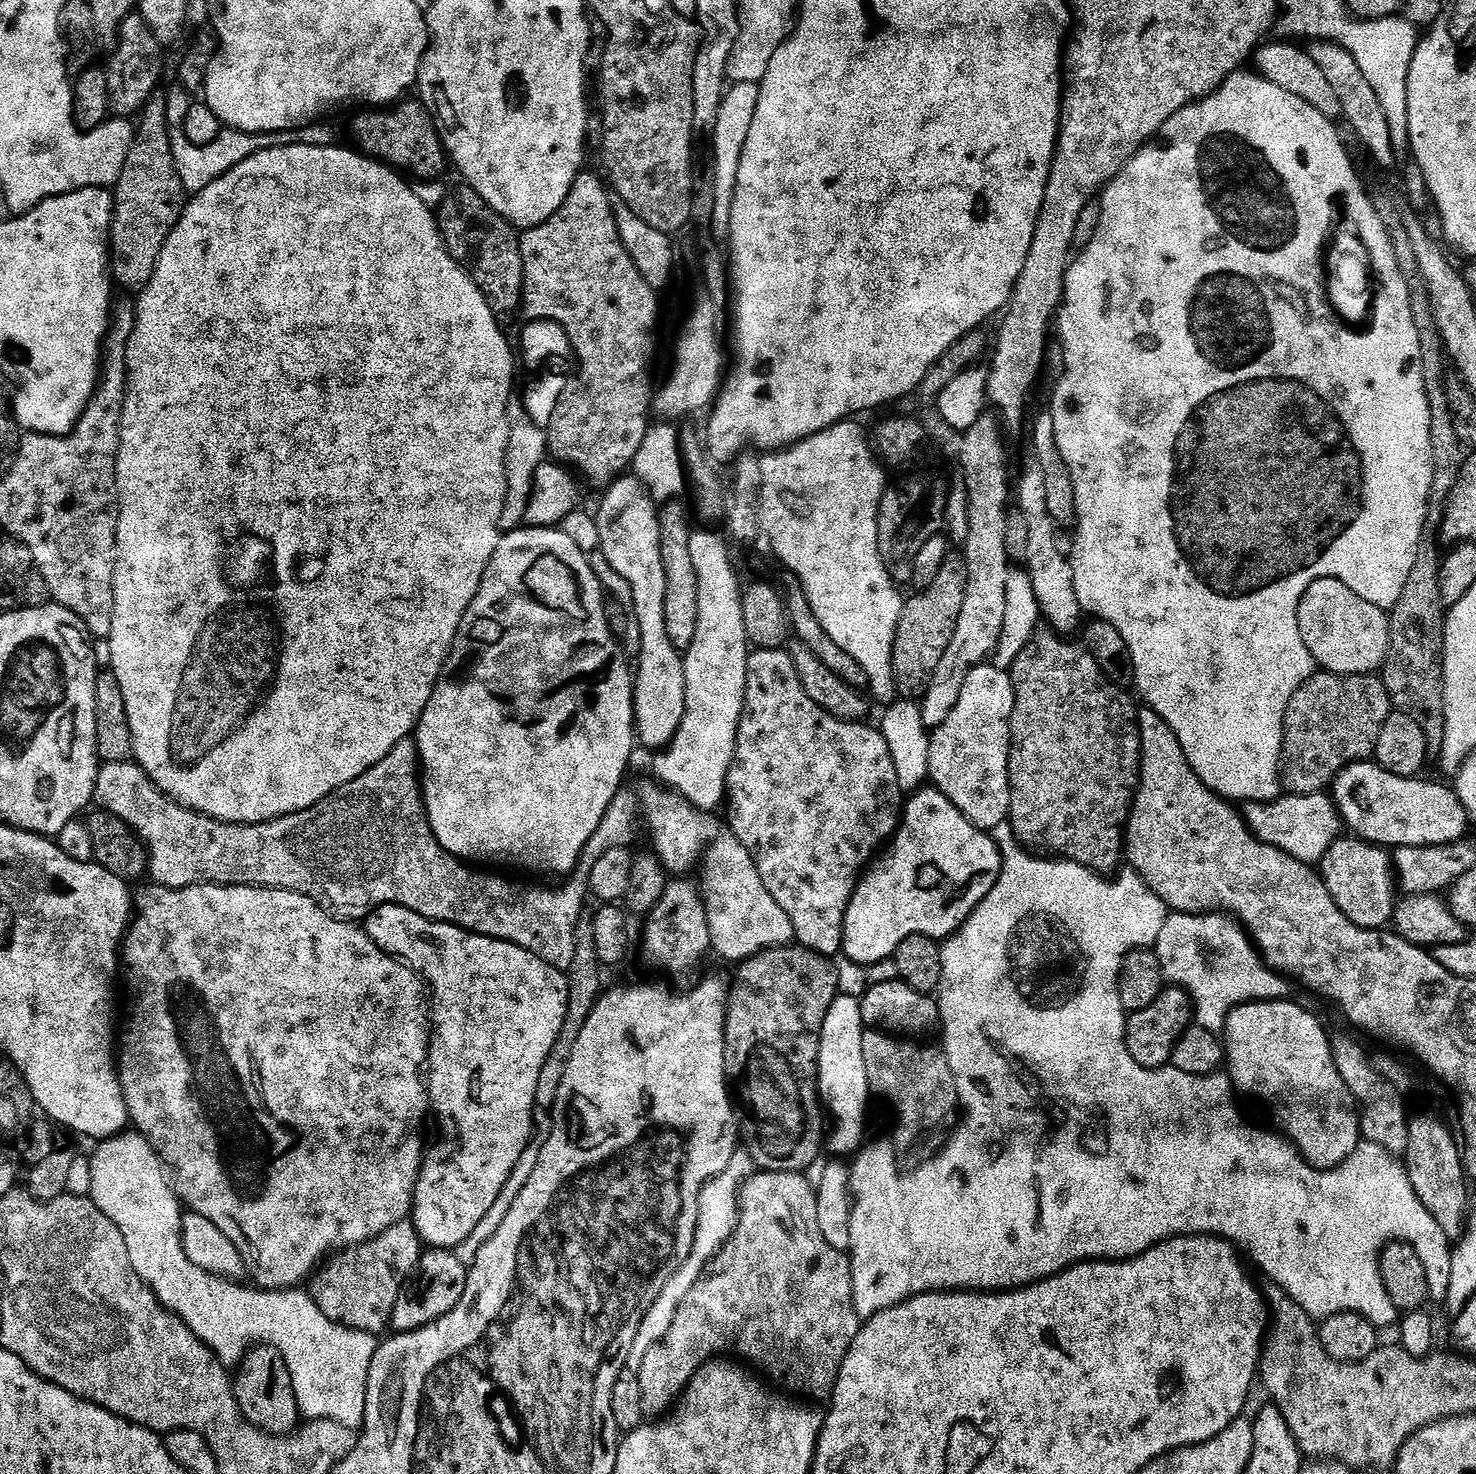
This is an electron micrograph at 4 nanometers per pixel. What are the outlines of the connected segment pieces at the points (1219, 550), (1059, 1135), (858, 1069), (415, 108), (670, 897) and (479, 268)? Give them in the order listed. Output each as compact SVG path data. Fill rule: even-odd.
M1237 74L1237 75L1235 75L1235 76L1231 76L1231 77L1230 77L1230 78L1226 78L1226 82L1225 82L1225 83L1224 83L1224 84L1223 84L1223 86L1221 86L1221 87L1220 87L1220 89L1218 89L1218 91L1216 91L1216 92L1211 92L1211 93L1210 93L1210 95L1208 95L1208 97L1207 97L1207 98L1205 98L1205 100L1198 100L1198 101L1196 101L1196 103L1194 103L1194 104L1187 104L1187 106L1185 106L1185 108L1183 108L1183 109L1182 109L1182 110L1178 110L1178 114L1174 114L1174 118L1170 118L1170 122L1166 122L1166 126L1162 126L1162 130L1161 130L1161 131L1160 131L1160 135L1159 135L1159 136L1157 136L1157 137L1155 137L1155 138L1153 138L1153 139L1151 139L1151 140L1149 140L1149 141L1148 141L1148 143L1147 143L1147 144L1145 144L1145 145L1144 145L1144 147L1143 147L1143 148L1141 148L1141 149L1140 149L1140 151L1138 151L1138 152L1136 152L1136 153L1135 153L1135 154L1134 154L1134 158L1133 158L1133 159L1132 159L1132 160L1131 160L1131 162L1130 162L1130 163L1128 163L1128 164L1127 164L1127 166L1126 166L1126 167L1125 167L1125 168L1124 168L1124 169L1122 169L1122 170L1121 170L1121 171L1120 171L1120 172L1119 172L1119 174L1118 174L1118 175L1117 175L1117 176L1116 176L1116 177L1115 177L1115 178L1114 178L1114 179L1112 179L1112 181L1111 181L1111 182L1110 182L1110 183L1108 183L1108 187L1107 187L1107 188L1105 188L1105 189L1104 189L1104 191L1103 191L1103 193L1102 193L1102 195L1101 195L1101 196L1100 196L1100 197L1099 197L1099 200L1098 200L1098 205L1099 205L1099 204L1100 204L1100 221L1098 221L1098 222L1097 222L1097 224L1096 224L1096 233L1094 233L1094 234L1093 234L1093 236L1092 236L1092 237L1090 237L1090 238L1089 238L1089 240L1088 240L1088 245L1086 245L1086 246L1085 246L1085 248L1084 248L1084 253L1082 253L1082 254L1081 254L1081 256L1080 256L1080 253L1079 253L1079 255L1077 255L1077 256L1076 256L1076 257L1075 257L1075 259L1073 259L1073 260L1072 260L1072 261L1071 261L1071 263L1069 263L1069 265L1068 265L1068 273L1067 273L1067 274L1066 274L1066 278L1065 278L1065 279L1064 279L1064 302L1063 302L1063 304L1061 304L1061 306L1060 306L1060 311L1059 311L1059 313L1058 313L1058 332L1059 332L1059 328L1060 328L1060 337L1058 337L1058 343L1059 343L1059 345L1060 345L1060 347L1061 347L1061 348L1063 348L1063 350L1064 350L1064 366L1063 366L1063 369L1062 369L1062 371L1061 371L1061 372L1060 372L1060 373L1059 373L1059 376L1060 376L1060 375L1061 375L1061 376L1060 376L1060 385L1058 385L1058 386L1057 386L1057 388L1056 388L1056 393L1054 393L1054 394L1053 394L1053 396L1052 396L1052 405L1050 405L1050 411L1051 411L1051 413L1052 413L1052 417L1053 417L1053 418L1054 418L1054 438L1058 438L1058 450L1062 450L1062 458L1066 458L1066 466L1070 466L1070 478L1074 478L1074 498L1075 498L1075 499L1076 499L1076 527L1075 527L1075 529L1074 529L1074 535L1076 535L1076 545L1074 545L1074 546L1073 546L1073 548L1072 548L1072 552L1071 552L1071 548L1070 548L1070 559L1071 559L1071 561L1072 561L1072 573L1073 573L1073 574L1074 574L1074 594L1078 594L1078 602L1079 602L1079 603L1080 603L1080 611L1081 611L1081 613L1084 613L1084 614L1087 614L1087 615L1088 615L1088 612L1089 612L1089 614L1090 614L1090 615L1089 615L1089 617L1092 617L1092 618L1095 618L1095 619L1097 619L1097 620L1105 620L1105 621L1106 621L1106 622L1110 622L1110 623L1111 623L1111 624L1113 624L1113 625L1114 625L1114 626L1118 626L1118 634L1122 634L1122 638L1126 638L1126 646L1127 646L1127 647L1128 647L1128 649L1129 649L1129 650L1130 650L1130 654L1131 654L1131 655L1132 655L1132 661L1133 661L1133 662L1134 662L1134 674L1135 674L1135 675L1136 675L1136 678L1135 678L1135 681L1134 681L1134 688L1135 688L1135 691L1137 691L1137 690L1138 690L1138 691L1140 691L1140 696L1141 696L1141 697L1140 697L1140 696L1139 696L1139 699L1140 699L1140 700L1141 700L1141 701L1143 701L1143 700L1142 700L1142 699L1144 699L1144 701L1143 701L1143 703L1144 703L1144 704L1145 704L1145 705L1147 705L1147 707L1150 707L1150 708L1152 708L1152 709L1153 709L1153 710L1155 710L1155 712L1156 712L1156 713L1157 713L1157 714L1159 714L1159 716L1160 716L1160 717L1161 717L1161 718L1162 718L1162 719L1163 719L1163 720L1165 720L1165 722L1166 722L1166 723L1168 723L1168 725L1169 725L1169 726L1170 726L1170 730L1174 730L1174 734L1175 734L1175 735L1176 735L1176 737L1177 737L1177 738L1178 738L1178 742L1179 742L1179 743L1180 743L1180 745L1181 745L1181 746L1182 746L1182 750L1183 750L1183 751L1184 751L1184 753L1185 753L1185 754L1186 754L1186 758L1187 758L1187 759L1188 759L1188 761L1189 761L1189 762L1190 762L1190 766L1191 766L1191 767L1192 767L1192 769L1193 769L1193 770L1194 770L1194 774L1198 774L1198 778L1199 778L1199 779L1200 779L1200 781L1202 781L1202 783L1203 783L1203 784L1205 784L1205 785L1206 785L1206 786L1207 786L1207 787L1208 787L1208 788L1209 788L1209 789L1210 789L1210 791L1212 791L1212 792L1215 792L1215 793L1216 793L1216 795L1217 795L1217 796L1222 796L1222 797L1224 797L1224 799L1225 799L1225 800L1227 800L1227 801L1229 801L1229 802L1237 802L1237 801L1236 801L1236 800L1252 800L1252 801L1250 801L1250 802L1249 802L1249 804L1248 804L1248 805L1246 805L1246 806L1245 806L1245 808L1242 808L1242 815L1243 815L1243 818L1244 818L1244 821L1245 821L1245 822L1246 822L1246 826L1247 826L1247 827L1248 827L1248 829L1249 829L1249 830L1251 830L1251 831L1252 831L1252 833L1253 833L1253 835L1255 835L1255 836L1256 836L1256 838L1257 838L1257 840L1261 840L1261 841L1262 841L1262 842L1266 842L1266 843L1267 843L1267 844L1269 844L1269 845L1270 845L1270 846L1274 846L1274 847L1275 847L1275 848L1277 848L1277 849L1278 849L1278 850L1282 850L1282 851L1283 851L1283 852L1285 852L1285 853L1286 853L1286 854L1290 854L1290 855L1291 855L1291 856L1293 856L1293 857L1294 857L1294 858L1298 858L1298 862L1302 862L1302 863L1303 863L1303 864L1306 864L1306 865L1309 865L1309 866L1316 866L1316 865L1319 865L1319 863L1320 863L1320 861L1321 861L1321 860L1323 860L1323 858L1324 858L1324 855L1325 855L1325 854L1326 854L1326 850L1330 850L1330 848L1331 848L1331 846L1332 846L1332 844L1333 844L1333 843L1335 843L1335 841L1336 841L1336 840L1337 840L1337 839L1338 839L1338 837L1339 837L1339 836L1340 836L1340 835L1341 835L1341 832L1342 832L1342 821L1341 821L1341 819L1340 819L1340 813L1339 813L1339 812L1337 812L1337 811L1336 811L1336 805L1335 805L1335 803L1334 803L1334 801L1333 801L1333 799L1332 799L1332 797L1331 797L1331 795L1328 795L1328 794L1325 794L1325 793L1324 793L1324 792L1319 792L1319 793L1318 793L1318 794L1314 794L1314 795L1313 795L1313 796L1294 796L1294 795L1291 795L1291 794L1281 794L1281 792L1282 792L1282 785L1281 785L1281 783L1280 783L1280 751L1281 751L1281 750L1282 750L1282 742L1283 742L1283 741L1284 741L1284 719L1285 719L1285 718L1286 718L1286 710L1287 710L1287 709L1288 709L1288 707L1289 707L1289 706L1290 706L1290 698L1294 698L1294 694L1295 694L1295 693L1296 693L1296 692L1297 692L1297 691L1298 691L1298 689L1299 689L1299 688L1301 688L1301 686L1303 686L1303 684L1305 684L1305 683L1306 683L1306 682L1307 682L1307 681L1308 681L1308 679L1310 679L1310 678L1311 678L1311 677L1312 677L1312 675L1313 675L1313 674L1314 674L1314 664L1313 664L1313 661L1312 661L1312 660L1311 660L1311 659L1310 659L1310 657L1309 657L1309 655L1308 655L1308 651L1307 651L1307 650L1306 650L1306 642L1302 642L1302 634L1301 634L1301 633L1300 633L1300 631L1299 631L1299 630L1298 630L1298 606L1299 606L1299 605L1300 605L1300 599L1301 599L1301 598L1302 598L1302 594L1306 594L1306 590L1307 590L1307 589L1308 589L1308 587L1309 587L1309 586L1311 586L1311 585L1312 585L1312 584L1313 584L1313 582L1314 582L1314 581L1315 581L1315 580L1321 580L1321 579L1322 579L1322 578L1334 578L1334 579L1335 579L1335 580L1340 580L1340 581L1342 581L1342 582L1343 582L1343 584L1345 584L1345 585L1346 585L1346 586L1350 586L1350 587L1351 587L1351 588L1352 588L1352 589L1353 589L1353 590L1354 590L1354 594L1358 594L1358 598L1366 598L1366 602L1374 602L1374 606L1378 606L1378 607L1379 607L1379 608L1383 608L1383 609L1385 609L1385 610L1391 610L1391 609L1392 609L1392 608L1393 608L1393 607L1394 607L1394 606L1395 606L1395 604L1396 604L1396 603L1397 603L1397 602L1398 602L1398 600L1399 600L1399 595L1400 595L1400 594L1402 594L1402 590L1403 590L1403 587L1404 587L1404 586L1406 586L1406 580L1407 580L1407 579L1408 579L1408 577L1409 577L1409 576L1410 576L1410 570L1412 570L1412 569L1413 569L1413 567L1414 567L1414 562L1415 562L1415 556L1416 556L1416 555L1417 555L1417 554L1418 554L1418 546L1419 546L1419 542L1420 542L1420 540L1421 540L1421 538L1422 538L1422 534L1423 534L1423 522L1424 522L1424 519L1425 519L1425 518L1426 518L1426 514L1427 514L1427 506L1428 506L1428 495L1429 495L1429 494L1430 494L1430 488L1431 488L1431 474L1432 474L1432 470L1431 470L1431 442L1430 442L1430 422L1431 422L1431 418L1430 418L1430 402L1428 402L1428 401L1427 401L1427 396L1426 396L1426 386L1425 386L1425 385L1424 385L1424 382L1425 382L1425 380L1424 380L1424 379L1423 379L1423 378L1422 378L1422 355L1421 355L1421 351L1420 351L1420 349L1419 349L1419 338L1418 338L1418 332L1417 332L1417 330L1415 330L1415 328L1414 328L1414 319L1413 319L1413 315L1412 315L1412 314L1411 314L1411 312L1410 312L1410 303L1409 303L1409 295L1408 295L1408 293L1407 293L1407 292L1406 292L1406 285L1405 285L1405 283L1404 283L1404 282L1403 282L1403 280L1402 280L1402 273L1401 273L1401 271L1400 271L1400 270L1398 270L1398 263L1397 263L1397 259L1396 259L1396 258L1394 258L1394 249L1393 249L1393 247L1392 247L1392 246L1391 246L1391 242L1390 242L1390 238L1389 238L1389 237L1388 237L1388 236L1387 236L1387 232L1386 232L1386 227L1385 227L1385 226L1384 226L1384 225L1383 225L1383 224L1382 224L1382 219L1380 219L1380 217L1379 217L1379 216L1378 216L1378 210L1377 210L1377 209L1376 209L1376 205L1375 205L1375 203L1374 203L1374 200L1373 200L1373 197L1372 197L1372 196L1370 196L1370 197L1368 197L1368 192L1367 192L1367 190L1366 190L1366 189L1364 189L1364 188L1363 188L1363 186L1362 186L1362 185L1360 185L1360 180L1359 180L1359 178L1358 178L1358 177L1356 177L1356 168L1355 168L1355 166L1354 166L1354 165L1352 165L1352 160L1351 160L1351 158L1350 158L1350 157L1348 157L1348 152L1347 152L1347 150L1346 150L1346 149L1344 149L1344 144L1343 144L1343 142L1342 142L1342 141L1340 141L1340 136L1339 136L1339 134L1338 134L1338 133L1336 133L1336 127L1337 127L1337 125L1336 125L1336 124L1335 124L1335 123L1332 123L1332 122L1329 122L1329 120L1327 120L1327 119L1326 119L1326 118L1325 118L1325 117L1324 117L1324 116L1323 116L1323 115L1322 115L1322 113L1321 113L1321 112L1319 112L1319 111L1318 111L1318 110L1314 110L1314 106L1310 106L1310 102L1302 102L1302 98L1298 98L1298 94L1290 94L1290 90L1282 90L1282 86L1274 86L1274 85L1273 85L1273 84L1270 84L1270 83L1268 83L1268 80L1267 80L1267 79L1266 79L1266 78L1262 78L1262 77L1260 77L1260 76L1259 76L1259 75L1258 75L1258 74L1251 74L1251 75L1252 75L1252 76L1244 76L1244 75L1245 75L1245 74ZM1354 234L1355 234L1355 235L1356 235L1356 244L1358 244L1358 248L1356 248L1356 250L1354 250L1354 254L1358 254L1358 256L1362 256L1362 254L1364 254L1364 256L1366 256L1366 262L1368 262L1368 264L1369 264L1369 266L1370 266L1370 270L1371 270L1371 271L1372 271L1372 293L1371 293L1371 294L1370 294L1370 299L1368 299L1368 302L1366 302L1366 304L1364 304L1364 312L1362 312L1362 316L1358 316L1358 318L1350 318L1350 320L1348 320L1348 326L1346 326L1346 324L1342 324L1342 320L1340 320L1340 324L1338 324L1338 325L1336 325L1336 324L1334 324L1334 322L1332 322L1332 319L1331 319L1331 317L1328 317L1328 316L1327 316L1327 313L1323 313L1323 311L1322 311L1322 310L1321 310L1321 308L1320 308L1320 304L1319 304L1319 299L1320 299L1320 295L1319 295L1319 294L1318 294L1318 289L1319 289L1319 287L1320 287L1320 286L1324 286L1324 282L1330 282L1330 274L1332 274L1332 256L1330 256L1330 254L1326 254L1326 252L1328 252L1328 250L1332 250L1332 252L1334 252L1334 250L1336 250L1336 244L1338 244L1338 238L1339 238L1339 237L1340 237L1340 236L1341 236L1341 237L1342 237L1342 238L1351 238L1351 237L1352 237L1352 235L1354 235ZM1260 799L1264 799L1264 800L1268 800L1268 801L1266 801L1266 802L1265 802L1265 804L1259 804L1259 802L1258 802L1258 801L1256 801L1256 800L1260 800Z
M1005 822L999 824L997 828L991 829L990 835L1000 851L1000 877L998 878L998 882L994 886L994 890L990 890L990 894L986 894L986 898L982 898L980 905L973 910L968 921L959 928L955 936L949 936L947 940L943 941L940 950L942 954L942 982L938 989L938 1003L940 1005L942 1033L944 1032L942 1051L944 1057L950 1062L950 1070L954 1070L954 1078L956 1079L958 1094L960 1095L962 1119L959 1121L955 1131L949 1135L944 1147L932 1159L925 1160L919 1166L913 1167L916 1169L913 1172L906 1173L905 1176L900 1176L899 1170L896 1169L896 1163L898 1163L897 1157L887 1147L884 1147L885 1149L872 1148L868 1153L865 1151L851 1161L853 1164L850 1164L850 1187L852 1189L853 1201L852 1217L850 1218L850 1259L852 1261L852 1297L854 1298L856 1313L861 1318L867 1318L887 1308L904 1304L911 1296L921 1296L927 1292L954 1292L957 1290L966 1292L1002 1292L1013 1288L1025 1288L1028 1284L1037 1284L1040 1280L1049 1280L1051 1276L1056 1276L1059 1272L1066 1271L1073 1264L1082 1264L1086 1260L1132 1260L1136 1256L1141 1256L1146 1250L1150 1250L1155 1244L1161 1244L1175 1236L1219 1236L1222 1240L1228 1240L1230 1243L1243 1249L1246 1256L1246 1251L1248 1251L1249 1257L1247 1256L1247 1259L1249 1261L1252 1259L1268 1275L1267 1279L1271 1283L1277 1284L1287 1296L1294 1298L1294 1302L1298 1302L1298 1306L1302 1306L1302 1310L1306 1310L1306 1314L1310 1314L1313 1318L1323 1318L1333 1316L1334 1314L1342 1314L1343 1312L1357 1312L1359 1316L1366 1317L1371 1324L1376 1325L1377 1329L1380 1330L1385 1330L1384 1328L1390 1327L1392 1323L1395 1325L1398 1320L1398 1313L1394 1302L1390 1302L1390 1294L1386 1294L1386 1286L1382 1286L1380 1254L1386 1245L1400 1241L1414 1246L1418 1258L1422 1258L1422 1266L1426 1266L1426 1278L1428 1279L1428 1290L1431 1299L1433 1301L1438 1300L1438 1302L1443 1301L1447 1294L1447 1278L1450 1275L1450 1266L1448 1265L1450 1242L1446 1238L1446 1234L1442 1234L1442 1226L1438 1226L1438 1222L1434 1222L1434 1218L1430 1218L1430 1210L1426 1210L1426 1206L1422 1206L1422 1202L1418 1202L1418 1194L1414 1194L1414 1186L1410 1186L1408 1172L1397 1157L1391 1156L1386 1150L1382 1150L1382 1146L1374 1146L1367 1142L1361 1142L1354 1150L1354 1154L1350 1154L1350 1158L1346 1158L1346 1162L1342 1162L1337 1168L1327 1170L1311 1168L1305 1162L1303 1156L1301 1156L1300 1151L1292 1145L1291 1140L1277 1134L1275 1131L1272 1131L1272 1133L1267 1132L1264 1128L1255 1128L1254 1125L1247 1124L1240 1117L1240 1112L1236 1109L1238 1093L1233 1085L1231 1076L1227 1074L1191 1076L1190 1074L1182 1074L1182 1070L1171 1066L1143 1068L1142 1066L1138 1066L1138 1062L1134 1062L1134 1058L1130 1058L1130 1050L1126 1046L1126 1038L1124 1037L1126 1013L1122 1006L1122 998L1120 997L1120 991L1116 983L1120 980L1120 971L1124 965L1125 958L1131 952L1135 952L1137 948L1151 949L1153 947L1152 943L1155 940L1154 951L1156 957L1162 962L1165 981L1169 985L1182 988L1188 993L1188 996L1192 999L1195 1023L1202 1025L1206 1030L1217 1034L1223 1033L1224 1024L1228 1020L1228 1016L1240 1004L1255 1004L1265 1000L1288 1000L1291 997L1293 985L1290 983L1289 977L1281 976L1279 972L1275 972L1265 964L1264 957L1256 949L1251 936L1244 931L1243 927L1228 914L1205 914L1202 916L1191 916L1185 912L1172 912L1170 914L1170 909L1161 902L1158 894L1154 894L1150 890L1150 886L1146 886L1146 882L1142 882L1140 875L1134 871L1124 870L1115 878L1105 878L1101 873L1091 872L1086 866L1082 866L1073 860L1045 858L1043 855L1033 854L1016 839L1016 836L1012 833L1011 823Z
M837 995L836 1001L830 1006L820 1035L820 1082L818 1087L823 1107L830 1117L830 1131L826 1136L826 1148L827 1151L829 1148L836 1155L833 1157L836 1158L844 1158L840 1156L848 1155L848 1157L851 1157L861 1151L860 1143L863 1142L864 1131L868 1128L868 1100L873 1099L866 1078L866 1061L862 1059L862 1038L866 1031L866 1025L862 1018L860 1001L855 995L853 997L844 995Z
M405 98L395 106L361 112L364 113L352 124L352 136L356 139L355 147L363 155L409 177L417 176L415 179L420 182L441 179L440 175L444 167L449 167L450 161L444 151L444 143L440 141L436 121L419 99Z
M688 878L669 879L666 894L662 894L662 902L658 902L658 906L654 906L648 922L649 924L644 930L644 956L654 967L680 976L683 972L694 971L703 962L704 955L709 955L712 946L712 935L710 934L710 924L706 922L704 897L699 887L693 881L691 884Z
M459 186L447 193L438 209L440 236L448 253L472 277L482 294L488 299L490 310L501 326L508 326L512 315L519 313L524 299L524 267L520 253L520 236L517 229L491 208L467 186Z

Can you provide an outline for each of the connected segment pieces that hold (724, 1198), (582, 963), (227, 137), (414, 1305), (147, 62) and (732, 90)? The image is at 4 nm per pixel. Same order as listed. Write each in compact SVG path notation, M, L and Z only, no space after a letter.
M733 1158L730 1166L726 1166L724 1173L717 1176L702 1190L698 1202L698 1226L694 1230L694 1246L690 1246L690 1258L686 1258L686 1262L682 1262L682 1266L678 1266L674 1278L670 1278L670 1282L666 1282L666 1290L662 1290L662 1294L658 1298L654 1298L654 1306L650 1306L646 1318L642 1318L642 1326L638 1326L638 1334L634 1334L634 1346L630 1346L627 1371L639 1373L642 1358L646 1358L646 1354L650 1354L650 1350L658 1341L666 1338L666 1330L670 1330L670 1322L674 1322L674 1314L678 1310L678 1306L682 1306L682 1298L686 1298L686 1294L690 1294L690 1290L694 1290L694 1282L700 1280L708 1268L709 1262L723 1250L728 1239L734 1234L736 1220L740 1216L740 1206L736 1199L741 1184L750 1175L749 1165L743 1159L741 1160Z
M581 916L576 927L576 949L574 950L574 962L568 967L568 1009L566 1010L566 1022L558 1034L558 1042L554 1042L554 1050L550 1050L550 1058L546 1058L546 1066L542 1066L542 1074L538 1074L538 1094L536 1106L540 1110L550 1110L556 1105L558 1098L558 1086L562 1086L562 1077L565 1076L570 1062L570 1054L574 1054L574 1042L578 1042L578 1034L586 1022L586 1018L592 1013L592 1007L602 995L600 988L600 972L602 965L598 954L595 953L594 926L592 916Z
M313 122L305 124L303 128L297 128L295 132L233 132L221 130L218 138L210 142L210 146L194 146L184 137L183 129L173 129L169 135L175 168L178 170L180 180L184 183L188 194L195 194L206 186L213 184L218 178L222 178L231 168L246 162L254 154L271 148L282 146L318 146L319 148L331 148L337 143L336 136L328 122Z
M429 1247L420 1257L420 1265L414 1275L398 1294L390 1325L393 1333L413 1332L441 1320L462 1298L468 1281L469 1265L462 1263L455 1251L447 1248Z
M134 10L122 22L116 49L106 63L106 90L109 109L117 117L132 118L157 93L160 82L160 51L162 45L156 40L146 19Z
M732 84L725 91L722 106L718 110L718 121L715 126L714 142L712 143L713 168L715 170L713 227L714 232L717 232L722 240L727 239L729 234L730 210L733 208L733 196L737 184L738 162L741 161L742 146L745 145L746 136L750 132L750 125L754 120L759 93L759 84Z

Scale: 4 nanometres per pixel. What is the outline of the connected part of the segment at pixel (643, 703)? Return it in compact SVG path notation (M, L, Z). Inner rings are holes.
M625 474L612 481L603 489L600 505L594 508L598 522L599 555L606 558L608 565L626 582L632 591L631 615L638 622L640 650L634 660L634 687L632 689L632 705L636 711L636 740L655 750L667 749L676 736L680 719L684 716L686 702L686 674L684 658L680 651L670 642L666 635L666 570L662 570L662 550L660 549L660 518L658 508L643 487L632 474Z

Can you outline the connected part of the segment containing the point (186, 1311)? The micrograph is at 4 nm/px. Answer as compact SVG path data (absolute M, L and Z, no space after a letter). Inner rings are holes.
M135 1130L125 1131L119 1136L113 1136L110 1140L105 1140L99 1145L100 1148L92 1156L92 1169L89 1170L88 1176L92 1179L92 1192L90 1191L90 1199L96 1203L96 1208L102 1210L102 1214L106 1214L106 1218L110 1218L110 1222L114 1222L114 1226L118 1226L118 1230L122 1230L122 1238L126 1238L126 1251L130 1254L130 1262L134 1262L134 1270L138 1274L138 1278L142 1278L142 1282L146 1282L148 1287L152 1289L155 1296L166 1297L166 1307L169 1312L173 1312L175 1316L182 1322L186 1322L186 1326L190 1326L190 1330L194 1330L194 1334L206 1347L208 1347L225 1368L232 1370L239 1365L244 1356L256 1347L257 1344L269 1344L272 1348L276 1348L282 1354L282 1358L286 1362L286 1366L290 1370L290 1378L296 1385L296 1397L300 1403L300 1414L305 1421L309 1420L333 1420L334 1422L342 1422L342 1426L350 1426L359 1429L364 1422L366 1414L366 1394L368 1393L368 1375L370 1374L370 1362L376 1353L377 1337L371 1332L359 1332L353 1328L343 1328L340 1324L335 1324L330 1318L326 1318L326 1314L322 1314L322 1310L318 1310L318 1306L312 1301L311 1295L304 1290L268 1290L264 1295L264 1308L256 1308L256 1292L255 1287L243 1288L243 1283L233 1282L224 1279L222 1276L215 1276L206 1270L202 1270L198 1266L194 1266L194 1262L190 1262L190 1258L186 1258L186 1250L182 1246L182 1234L180 1233L180 1222L182 1219L182 1204L178 1199L177 1193L174 1191L173 1185L164 1177L166 1173L165 1165L159 1156L156 1155L156 1149L152 1147L150 1141L146 1137L140 1135Z

